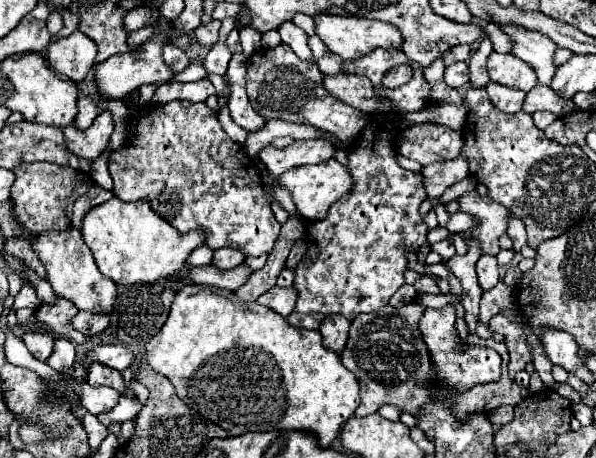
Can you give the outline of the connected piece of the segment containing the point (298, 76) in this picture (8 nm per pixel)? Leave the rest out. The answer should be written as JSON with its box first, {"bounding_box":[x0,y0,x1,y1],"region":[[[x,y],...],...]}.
{"bounding_box":[246,44,370,142],"region":[[[280,44],[276,48],[260,48],[246,60],[246,92],[252,108],[266,120],[278,118],[294,124],[310,124],[314,128],[336,134],[342,142],[354,140],[370,120],[368,114],[338,102],[324,86],[322,74],[316,62],[300,60],[290,46]]]}

